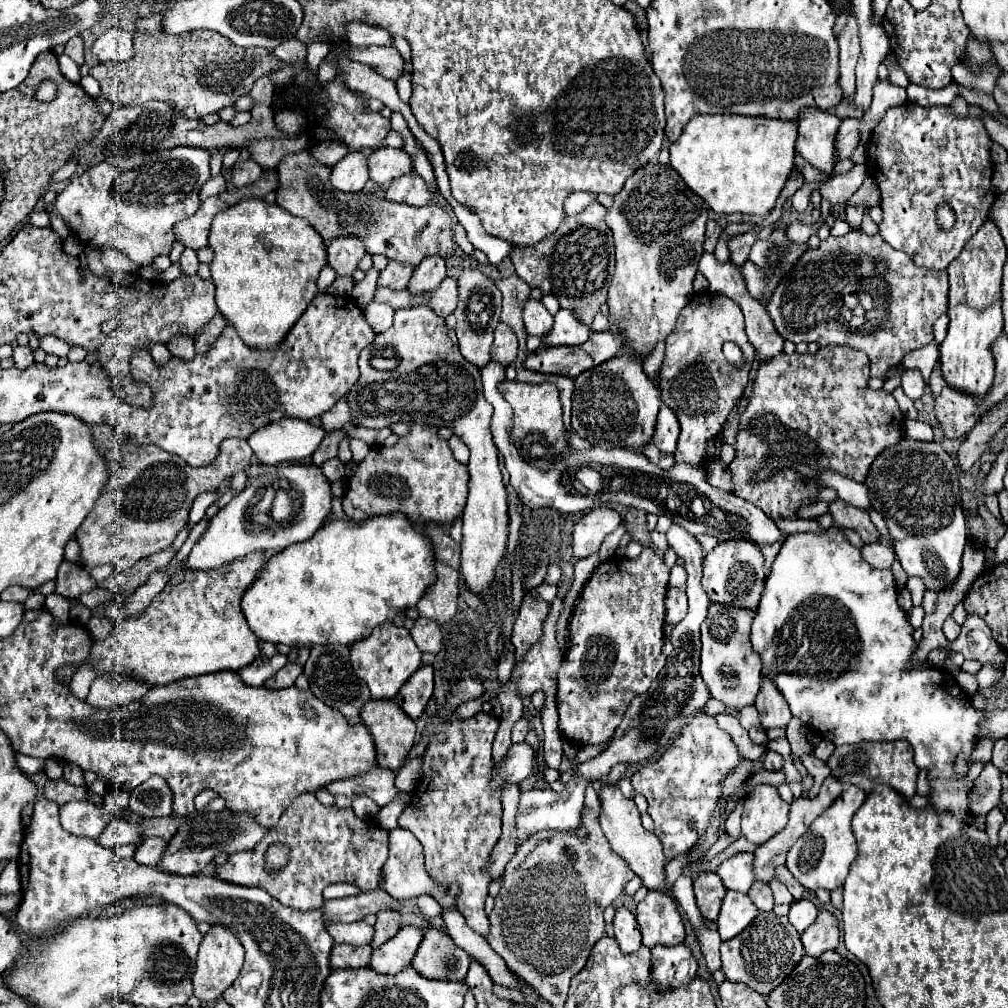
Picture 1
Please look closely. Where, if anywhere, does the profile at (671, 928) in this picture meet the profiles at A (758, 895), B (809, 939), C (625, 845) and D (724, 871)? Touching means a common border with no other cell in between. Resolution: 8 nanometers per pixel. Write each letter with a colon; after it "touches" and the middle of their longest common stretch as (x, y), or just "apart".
A: apart
B: apart
C: touches (660, 891)
D: apart

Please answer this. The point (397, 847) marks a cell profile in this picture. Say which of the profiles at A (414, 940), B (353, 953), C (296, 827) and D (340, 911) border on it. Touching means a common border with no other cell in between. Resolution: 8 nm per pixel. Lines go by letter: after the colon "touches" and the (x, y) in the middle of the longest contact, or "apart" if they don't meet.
A: apart
B: apart
C: touches (386, 859)
D: touches (393, 895)

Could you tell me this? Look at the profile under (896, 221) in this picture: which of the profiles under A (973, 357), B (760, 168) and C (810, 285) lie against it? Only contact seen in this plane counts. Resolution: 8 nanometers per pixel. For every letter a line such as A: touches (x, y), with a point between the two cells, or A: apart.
A: touches (965, 243)
B: apart
C: touches (908, 255)

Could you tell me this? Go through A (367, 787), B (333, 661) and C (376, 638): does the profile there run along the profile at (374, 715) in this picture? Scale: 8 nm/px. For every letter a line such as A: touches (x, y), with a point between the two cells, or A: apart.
A: touches (385, 767)
B: touches (361, 709)
C: touches (382, 699)

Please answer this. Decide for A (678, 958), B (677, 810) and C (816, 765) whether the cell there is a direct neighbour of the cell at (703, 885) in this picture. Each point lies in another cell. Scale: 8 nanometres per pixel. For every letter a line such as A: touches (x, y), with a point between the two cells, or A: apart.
A: apart
B: apart
C: apart

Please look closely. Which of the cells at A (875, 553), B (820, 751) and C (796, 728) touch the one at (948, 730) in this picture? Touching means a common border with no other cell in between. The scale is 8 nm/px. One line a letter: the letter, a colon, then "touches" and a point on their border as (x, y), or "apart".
A: touches (870, 564)
B: touches (830, 741)
C: touches (802, 721)

